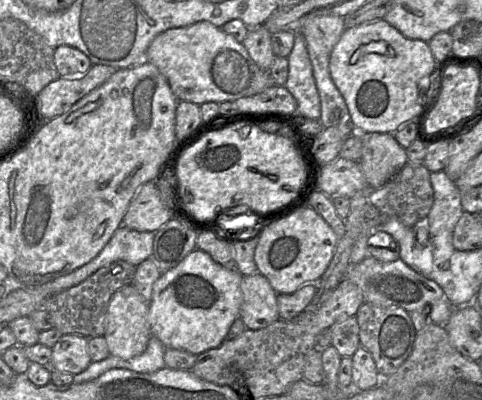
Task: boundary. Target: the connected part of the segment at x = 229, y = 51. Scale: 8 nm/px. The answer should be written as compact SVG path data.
M208 21L171 28L157 35L146 51L145 60L156 66L165 76L178 101L188 101L199 106L206 102L234 102L274 85L269 70L262 69L252 60L242 42Z

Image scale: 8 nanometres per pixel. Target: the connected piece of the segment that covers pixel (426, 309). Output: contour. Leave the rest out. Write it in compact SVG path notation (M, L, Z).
M367 256L361 262L349 265L345 279L353 282L361 290L364 303L381 307L400 307L408 313L423 311L431 323L439 326L444 326L448 322L455 309L436 282L424 277L401 259L381 262Z

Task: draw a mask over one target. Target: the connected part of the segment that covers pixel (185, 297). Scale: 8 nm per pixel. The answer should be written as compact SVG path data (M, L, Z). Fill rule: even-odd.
M195 248L154 283L148 314L151 334L166 348L197 356L219 347L233 322L240 317L242 277L238 271L224 268L208 253Z

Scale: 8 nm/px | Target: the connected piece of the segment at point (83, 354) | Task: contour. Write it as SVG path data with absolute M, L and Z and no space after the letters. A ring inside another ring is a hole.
M62 335L52 347L51 370L76 375L83 372L91 363L87 337Z

